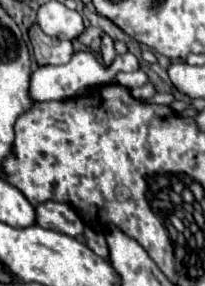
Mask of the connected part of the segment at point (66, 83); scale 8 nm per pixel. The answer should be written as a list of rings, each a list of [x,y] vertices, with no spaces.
[[[78,51],[74,57],[64,63],[64,65],[42,65],[36,67],[32,73],[32,83],[30,83],[30,95],[36,101],[54,101],[54,99],[70,99],[76,97],[80,91],[104,83],[112,83],[116,73],[120,71],[136,71],[138,69],[138,59],[132,53],[122,53],[116,55],[110,65],[104,65],[96,59],[92,51]]]

